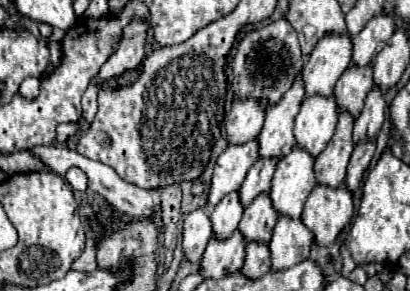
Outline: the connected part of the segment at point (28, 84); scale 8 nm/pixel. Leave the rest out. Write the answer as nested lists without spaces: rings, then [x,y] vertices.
[[[26,79],[20,85],[20,95],[24,99],[36,99],[38,97],[38,91],[40,91],[40,79]]]

